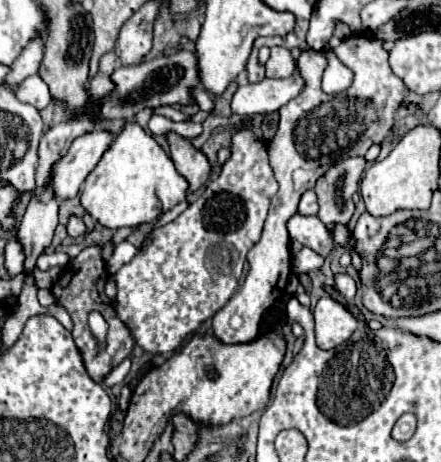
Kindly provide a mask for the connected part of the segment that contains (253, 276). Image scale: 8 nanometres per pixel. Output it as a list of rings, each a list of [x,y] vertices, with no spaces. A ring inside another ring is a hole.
[[[353,35],[337,49],[337,57],[355,73],[351,89],[339,95],[325,95],[321,91],[321,75],[327,65],[325,55],[317,51],[303,51],[299,57],[299,71],[305,79],[305,89],[279,109],[279,127],[275,139],[267,141],[269,163],[279,183],[277,195],[271,199],[269,215],[263,227],[261,241],[249,251],[249,273],[241,289],[229,303],[213,315],[213,335],[223,343],[247,343],[259,333],[263,313],[280,297],[286,295],[287,279],[291,275],[291,251],[287,237],[287,221],[297,213],[301,195],[311,189],[335,161],[365,155],[373,143],[381,143],[393,125],[393,113],[403,101],[405,85],[393,75],[381,41],[369,35]]]

